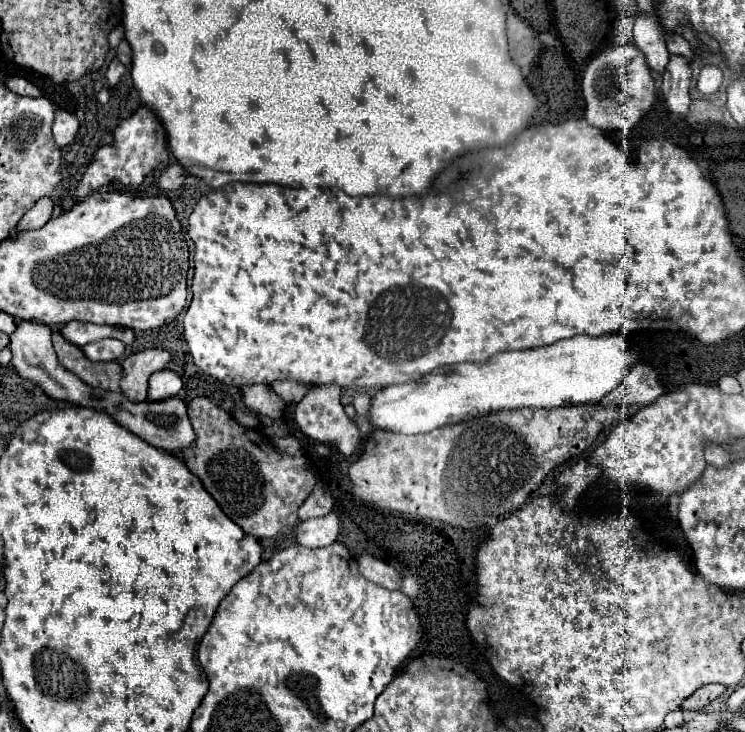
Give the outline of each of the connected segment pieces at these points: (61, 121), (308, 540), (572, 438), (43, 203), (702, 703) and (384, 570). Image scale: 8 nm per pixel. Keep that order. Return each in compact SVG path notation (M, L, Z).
M58 111L56 119L54 119L54 141L58 147L64 147L68 143L72 143L76 131L78 131L78 119L74 113L70 111Z
M334 513L318 519L306 519L300 521L300 525L296 527L296 543L310 549L326 547L336 541L338 531L340 531L340 521Z
M576 405L560 409L498 411L456 425L444 425L422 435L376 429L366 439L362 455L350 463L348 477L354 495L362 503L474 529L490 519L502 517L502 513L516 511L558 463L587 449L604 423L622 421L626 417L624 407L598 409L598 405Z
M44 197L40 201L36 201L36 205L20 219L20 223L16 225L16 233L20 231L32 231L32 229L40 229L52 215L52 199Z
M708 683L702 685L698 691L694 691L690 697L686 697L680 705L680 709L684 711L700 711L702 707L706 707L712 699L716 699L720 693L724 693L726 687L724 685L716 685L716 683Z
M360 555L358 557L358 569L368 581L372 581L376 585L382 585L386 589L398 589L400 587L398 571L392 565L386 565L384 561L380 561L372 555Z

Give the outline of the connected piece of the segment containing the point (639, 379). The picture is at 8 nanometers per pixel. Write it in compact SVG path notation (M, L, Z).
M634 365L632 369L628 369L624 381L612 391L608 393L598 405L600 407L608 407L608 405L648 405L652 403L656 397L660 397L664 393L656 371L650 365Z

